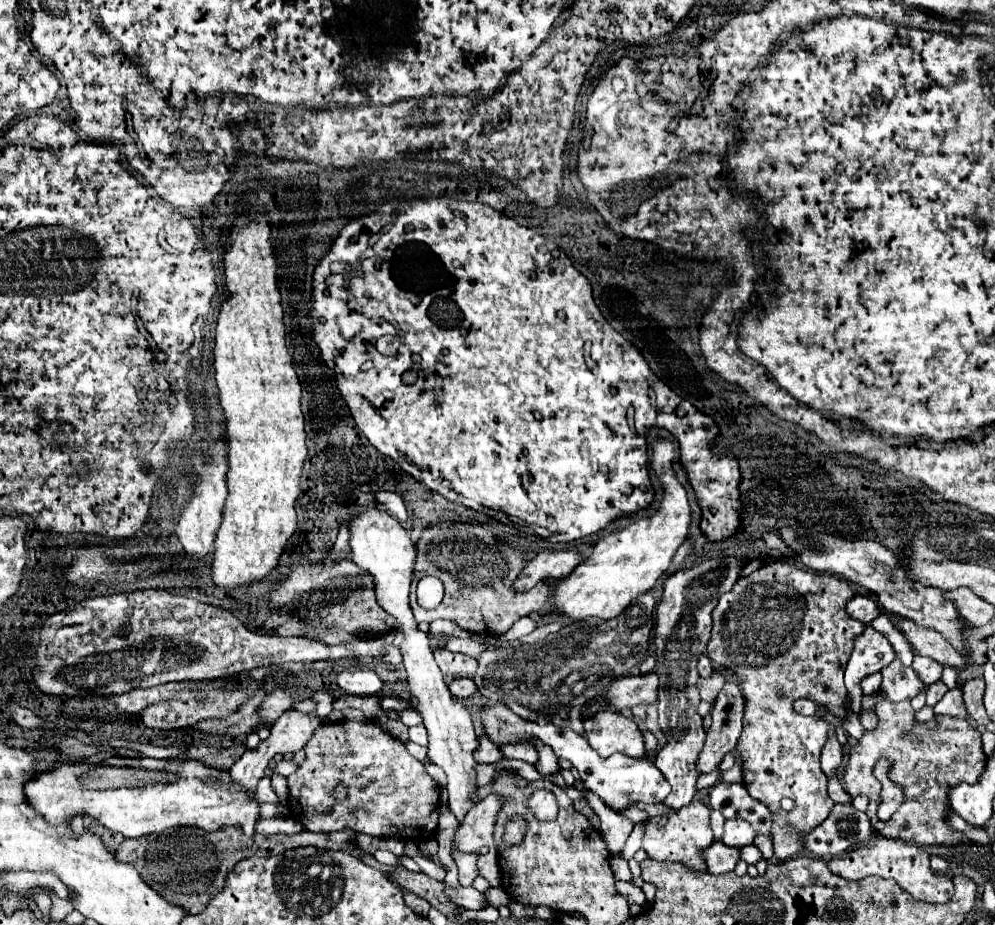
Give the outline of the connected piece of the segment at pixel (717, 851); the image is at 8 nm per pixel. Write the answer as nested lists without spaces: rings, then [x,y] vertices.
[[[714,841],[710,847],[706,847],[702,851],[702,855],[704,855],[704,863],[706,863],[708,873],[716,873],[716,875],[734,871],[734,865],[740,859],[740,851],[738,849],[726,847],[720,841]]]

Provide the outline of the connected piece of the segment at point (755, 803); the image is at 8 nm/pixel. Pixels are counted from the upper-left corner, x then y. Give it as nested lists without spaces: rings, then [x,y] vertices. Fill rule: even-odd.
[[[718,781],[710,791],[710,807],[720,811],[726,819],[740,817],[748,821],[756,833],[770,835],[774,823],[772,811],[758,799],[750,797],[744,783]]]

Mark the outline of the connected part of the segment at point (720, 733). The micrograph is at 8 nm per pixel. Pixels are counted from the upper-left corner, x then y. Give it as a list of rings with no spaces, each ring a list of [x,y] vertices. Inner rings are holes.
[[[728,681],[716,697],[712,709],[712,725],[708,729],[708,737],[704,749],[698,755],[696,769],[700,773],[708,773],[716,769],[722,757],[734,751],[736,741],[742,733],[742,717],[744,717],[744,695],[738,683]]]

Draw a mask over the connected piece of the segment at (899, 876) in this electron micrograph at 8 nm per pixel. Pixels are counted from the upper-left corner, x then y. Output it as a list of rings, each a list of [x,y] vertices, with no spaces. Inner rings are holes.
[[[876,835],[876,839],[868,843],[868,847],[856,847],[856,851],[850,851],[848,855],[844,855],[844,859],[828,861],[828,867],[844,879],[860,880],[866,876],[894,879],[915,899],[930,901],[930,903],[948,903],[954,891],[950,875],[932,873],[930,853],[924,847],[912,847],[912,843],[888,843],[888,839],[880,839],[880,835]]]

